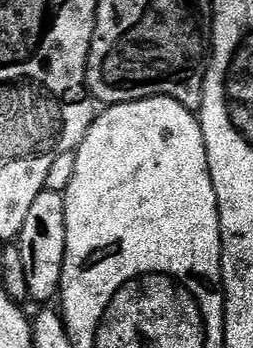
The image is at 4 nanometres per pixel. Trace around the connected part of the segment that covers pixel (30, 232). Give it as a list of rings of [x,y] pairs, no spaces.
[[[44,191],[29,207],[29,219],[21,231],[17,246],[21,255],[25,283],[39,299],[51,299],[62,290],[67,258],[67,203],[64,194]]]

